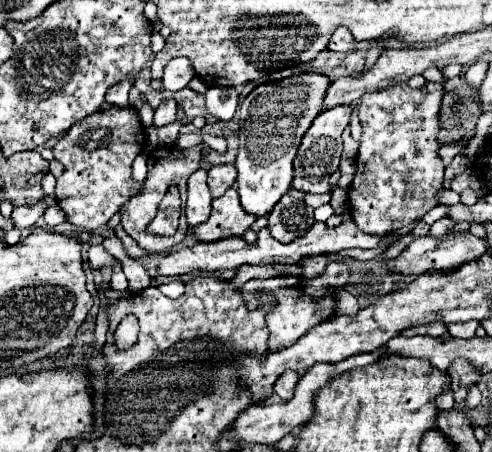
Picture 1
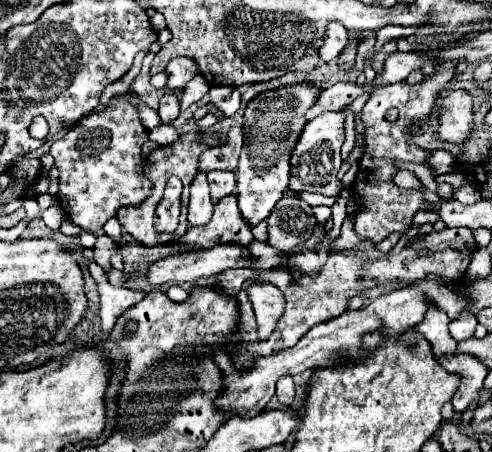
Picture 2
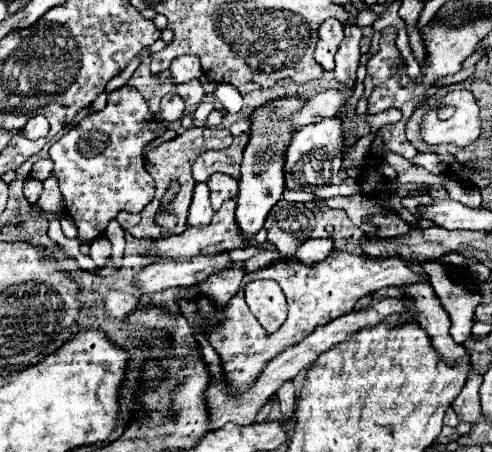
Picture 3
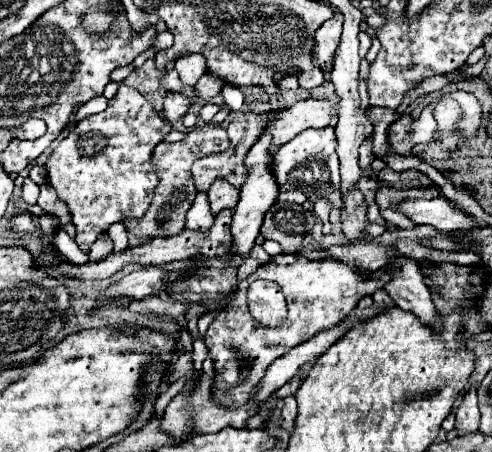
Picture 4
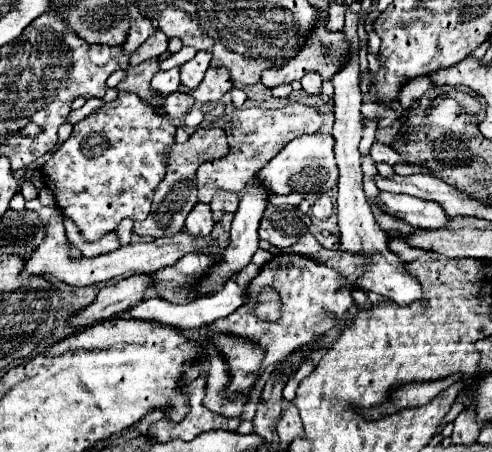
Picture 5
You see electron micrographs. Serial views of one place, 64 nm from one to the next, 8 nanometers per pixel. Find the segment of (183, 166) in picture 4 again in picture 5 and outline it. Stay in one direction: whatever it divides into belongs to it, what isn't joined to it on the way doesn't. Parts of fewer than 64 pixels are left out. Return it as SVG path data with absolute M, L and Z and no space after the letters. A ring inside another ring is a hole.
M196 128L196 132L188 138L184 144L174 144L168 152L168 164L166 164L166 176L156 186L154 202L148 218L144 222L134 222L134 234L138 236L172 236L184 228L184 220L188 212L198 202L196 198L196 184L194 184L194 172L196 168L206 160L216 160L228 154L228 140L226 132L222 128Z

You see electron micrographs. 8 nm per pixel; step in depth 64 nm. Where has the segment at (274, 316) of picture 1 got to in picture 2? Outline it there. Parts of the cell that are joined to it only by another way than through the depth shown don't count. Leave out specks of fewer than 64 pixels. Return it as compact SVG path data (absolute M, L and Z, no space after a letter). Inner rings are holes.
M414 246L404 248L400 254L330 254L326 266L322 266L322 270L314 276L302 274L300 270L292 270L292 268L282 268L282 270L272 270L272 272L262 272L262 276L258 280L262 282L270 282L276 288L280 288L280 292L286 298L286 308L284 308L284 316L280 316L280 320L276 322L274 332L270 334L268 340L256 340L256 332L254 332L254 310L252 304L248 300L248 286L252 286L258 280L248 280L242 290L236 294L238 304L240 304L240 334L236 338L236 342L242 342L240 346L232 346L228 348L232 354L236 354L236 364L240 366L248 366L252 364L252 360L256 356L270 356L276 354L284 348L294 346L312 326L332 320L336 316L340 316L346 310L346 300L350 296L356 296L360 290L388 282L388 280L404 280L408 284L416 282L416 280L442 280L442 278L450 278L450 280L458 280L464 276L476 248L446 248L440 252L428 252L424 248L416 250Z

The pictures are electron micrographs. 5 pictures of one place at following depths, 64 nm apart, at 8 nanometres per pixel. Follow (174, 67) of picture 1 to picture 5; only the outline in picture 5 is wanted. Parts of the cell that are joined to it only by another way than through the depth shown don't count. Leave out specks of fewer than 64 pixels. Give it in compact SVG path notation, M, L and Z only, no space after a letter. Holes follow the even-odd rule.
M196 52L196 56L192 60L188 60L180 66L182 84L186 88L196 88L202 82L208 66L210 66L210 52Z

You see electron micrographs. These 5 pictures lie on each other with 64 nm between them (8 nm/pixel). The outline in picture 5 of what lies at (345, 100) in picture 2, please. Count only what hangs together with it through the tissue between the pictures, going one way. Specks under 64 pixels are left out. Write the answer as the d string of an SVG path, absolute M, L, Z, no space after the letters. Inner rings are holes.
M298 102L288 104L280 110L262 110L262 108L244 108L240 112L236 110L224 126L226 136L228 136L228 144L230 144L228 156L220 158L220 160L204 162L196 170L198 200L210 202L218 188L232 190L232 192L242 192L250 184L252 176L258 170L262 170L262 166L272 156L276 156L290 140L294 140L302 134L318 132L320 126L322 126L322 116L324 114L320 112L320 108L298 104Z

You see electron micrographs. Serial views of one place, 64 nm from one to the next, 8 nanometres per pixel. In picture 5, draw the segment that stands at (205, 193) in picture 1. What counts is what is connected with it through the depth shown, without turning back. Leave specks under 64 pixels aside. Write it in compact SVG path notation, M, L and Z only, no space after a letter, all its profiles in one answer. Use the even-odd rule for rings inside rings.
M198 202L196 208L188 214L184 230L192 236L206 236L212 232L212 226L214 226L214 220L212 220L210 206L204 202Z

